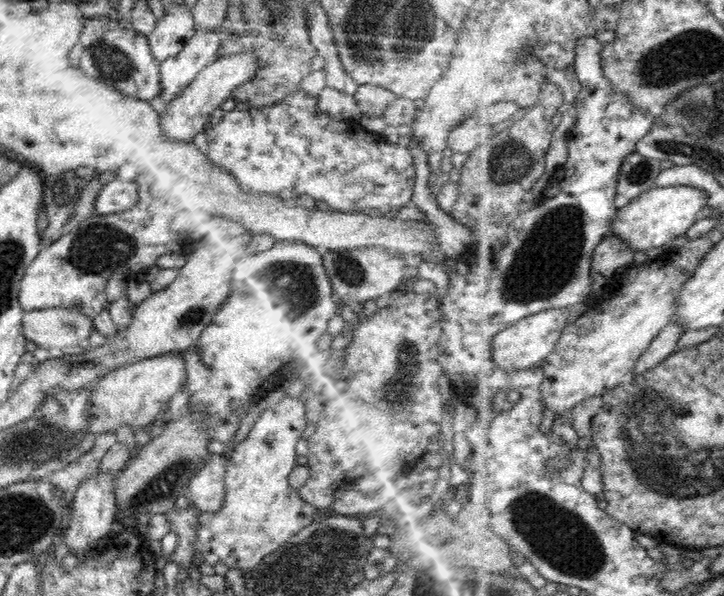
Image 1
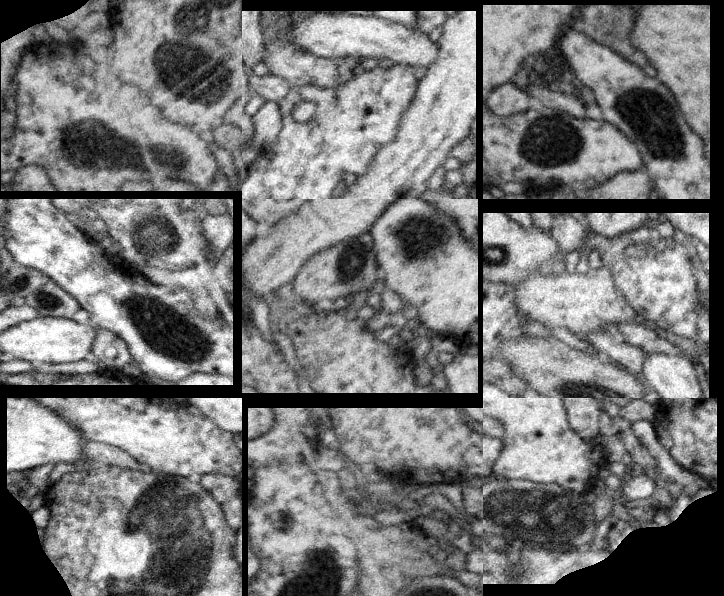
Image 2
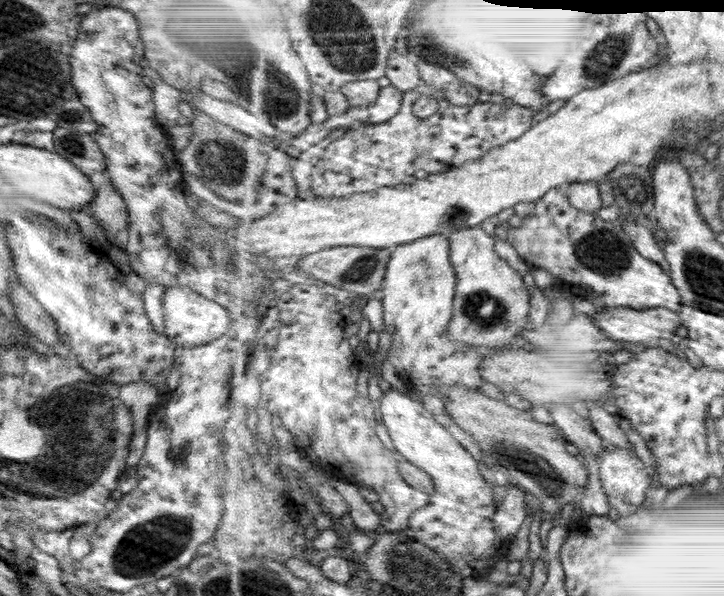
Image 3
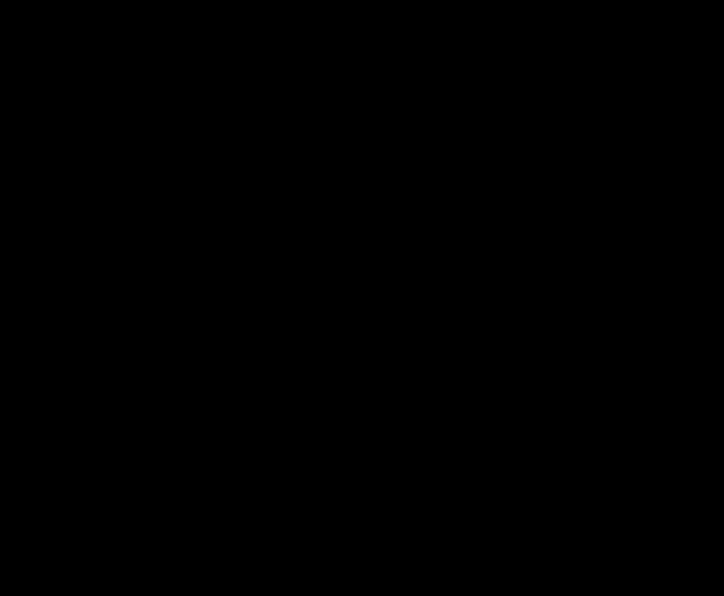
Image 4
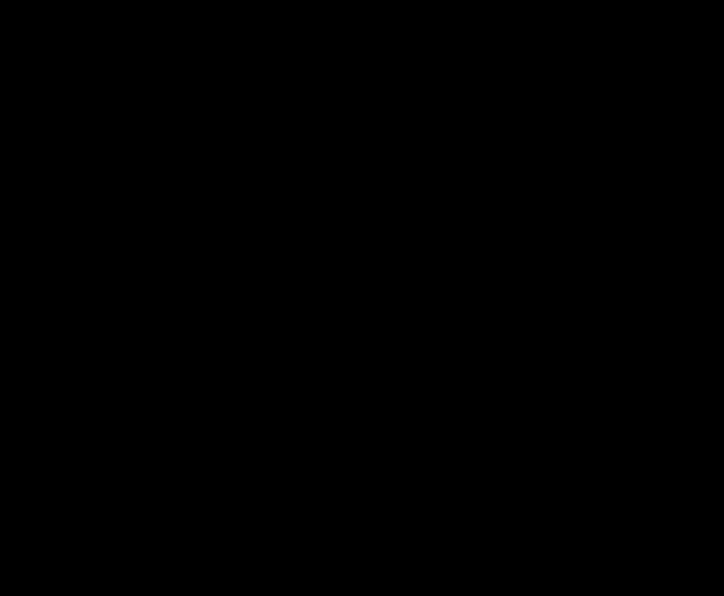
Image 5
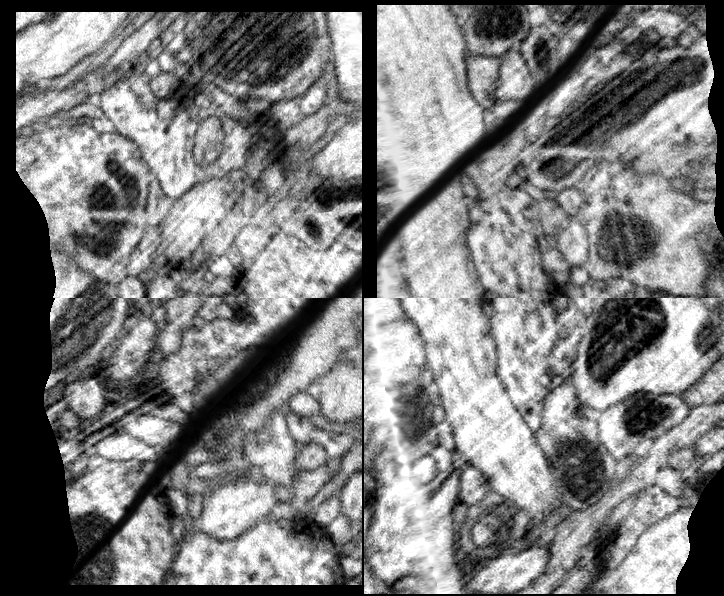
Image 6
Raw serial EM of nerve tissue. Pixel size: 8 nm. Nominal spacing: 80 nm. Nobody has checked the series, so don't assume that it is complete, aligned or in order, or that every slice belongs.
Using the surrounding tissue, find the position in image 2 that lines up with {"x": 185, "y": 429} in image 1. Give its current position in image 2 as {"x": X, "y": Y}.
{"x": 563, "y": 362}

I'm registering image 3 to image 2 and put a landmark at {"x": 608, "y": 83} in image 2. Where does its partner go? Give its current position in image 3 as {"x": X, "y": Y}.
{"x": 685, "y": 233}

